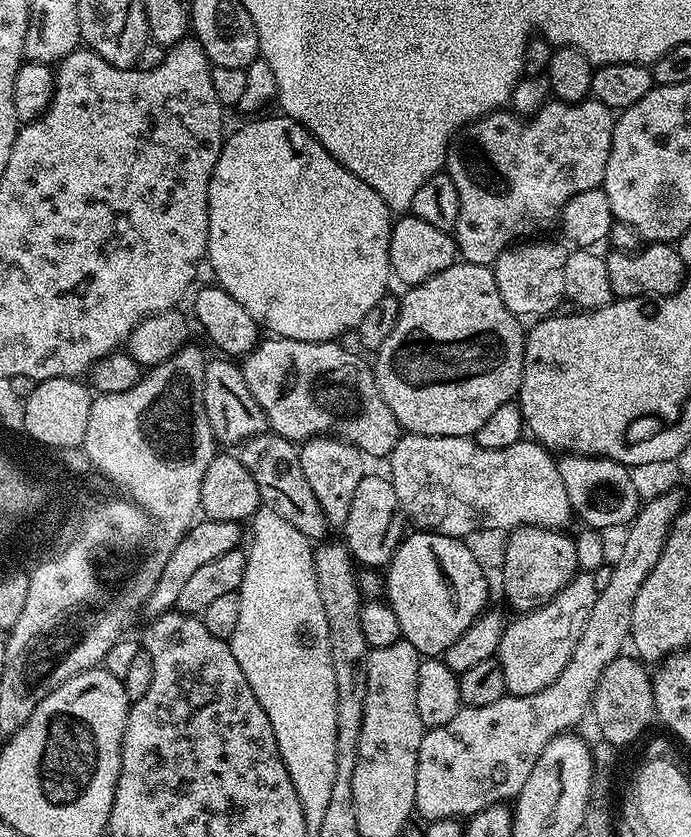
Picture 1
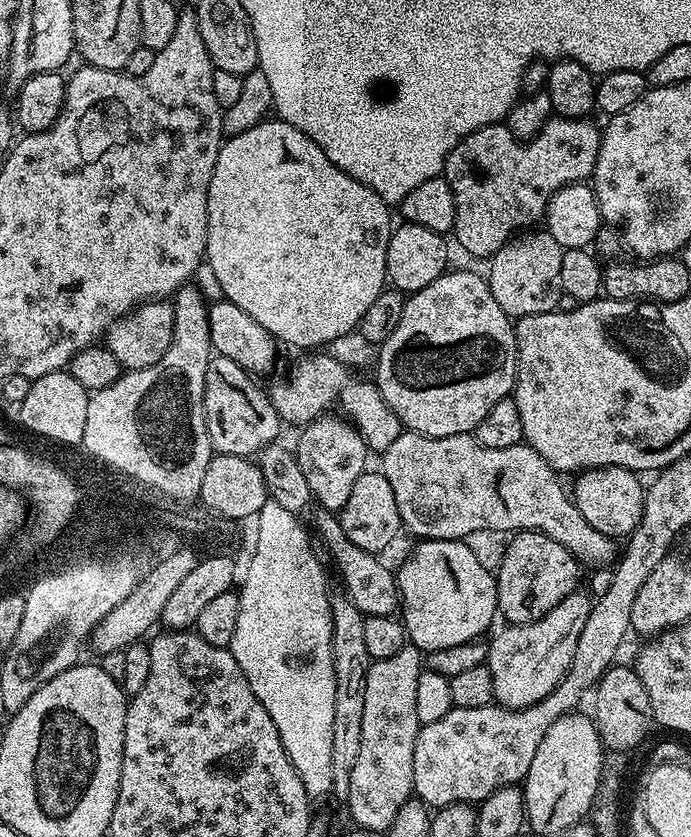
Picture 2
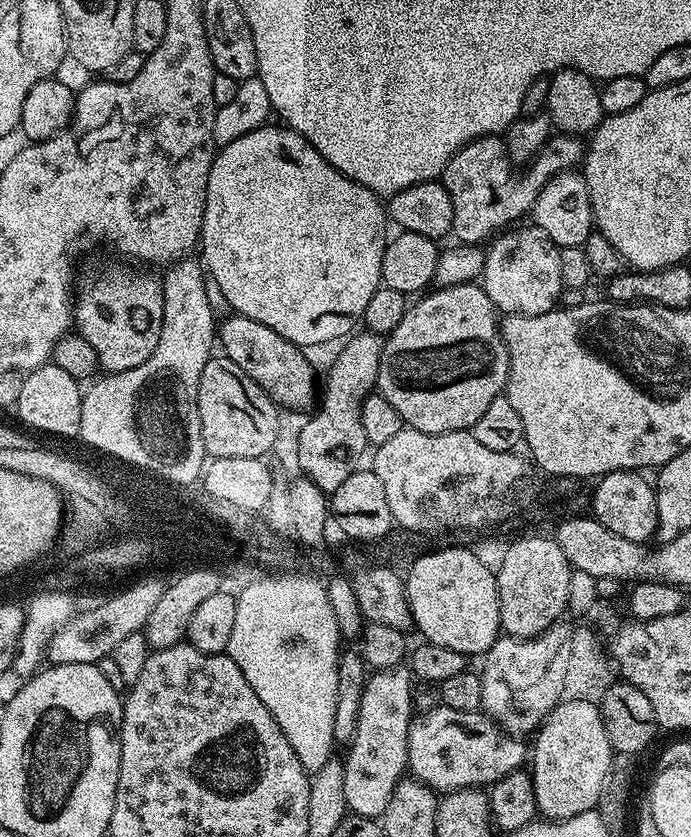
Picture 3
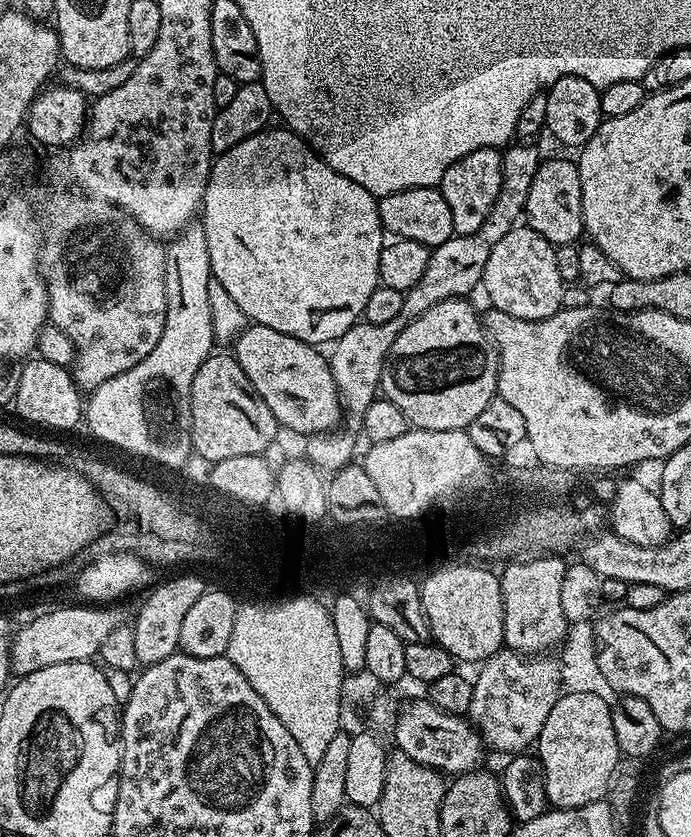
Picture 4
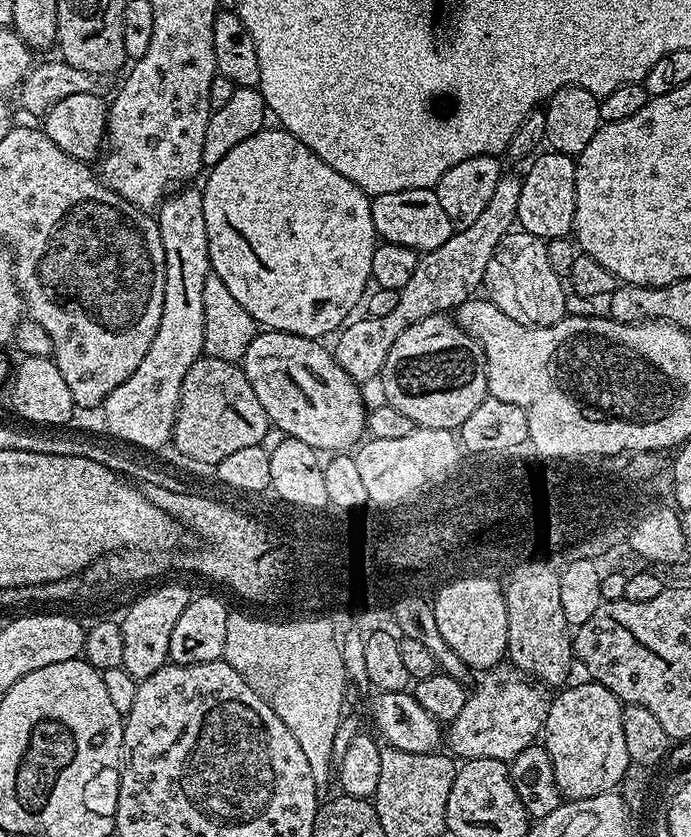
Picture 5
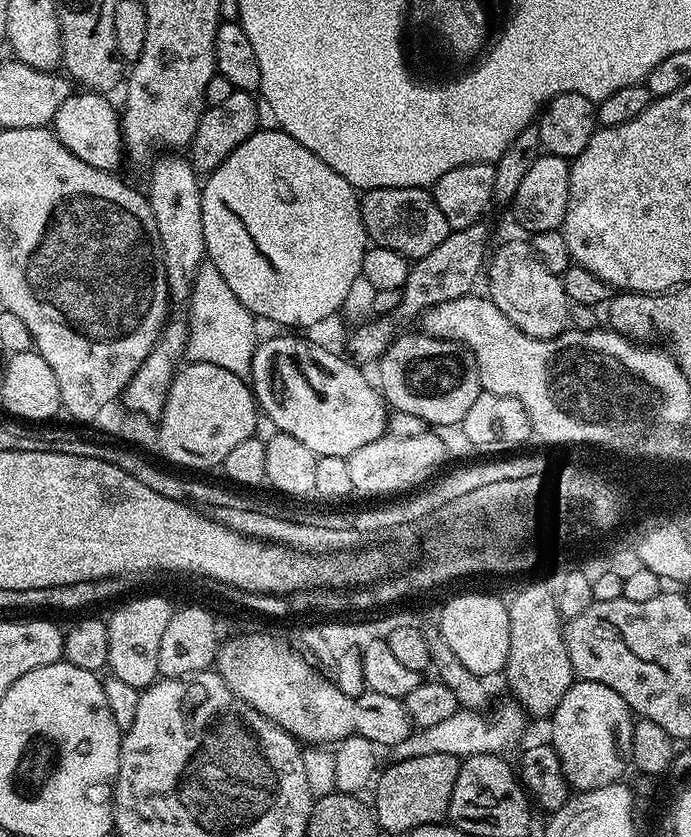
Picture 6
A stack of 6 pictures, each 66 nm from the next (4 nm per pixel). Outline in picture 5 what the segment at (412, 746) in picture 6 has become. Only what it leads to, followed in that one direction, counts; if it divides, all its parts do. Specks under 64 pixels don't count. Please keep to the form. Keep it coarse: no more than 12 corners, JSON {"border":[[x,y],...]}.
{"border":[[508,662],[487,669],[447,725],[461,761],[511,762],[550,703]]}

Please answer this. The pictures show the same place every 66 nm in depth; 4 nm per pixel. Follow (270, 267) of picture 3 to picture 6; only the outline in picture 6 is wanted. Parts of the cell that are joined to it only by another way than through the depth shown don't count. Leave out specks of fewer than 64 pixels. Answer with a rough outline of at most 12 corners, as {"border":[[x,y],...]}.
{"border":[[279,130],[207,173],[207,259],[312,328],[370,247],[360,196]]}

